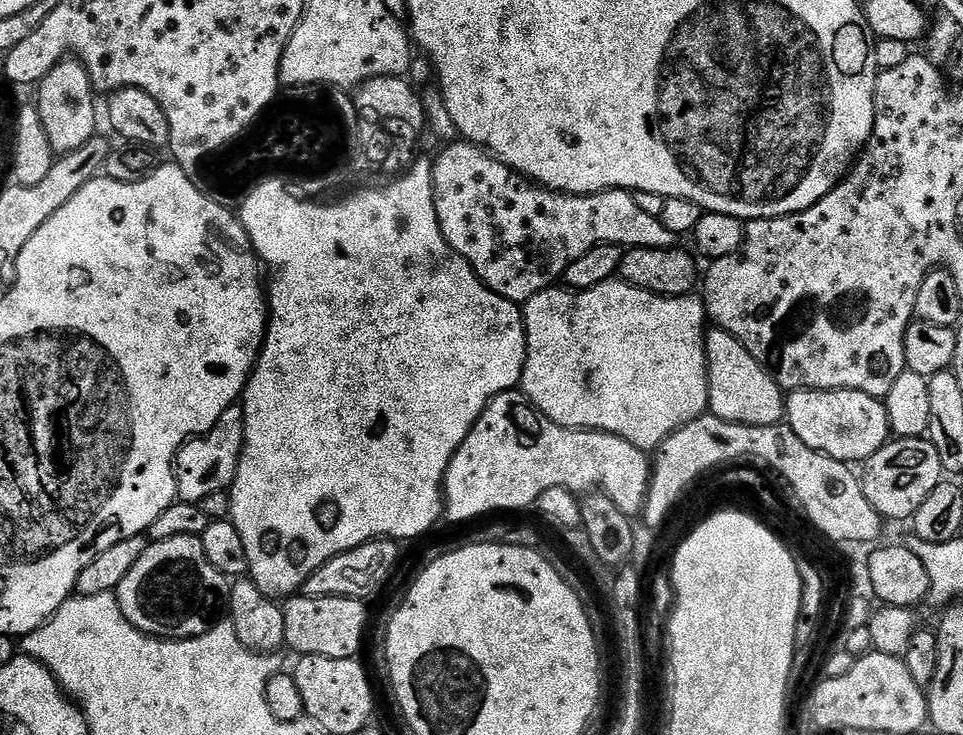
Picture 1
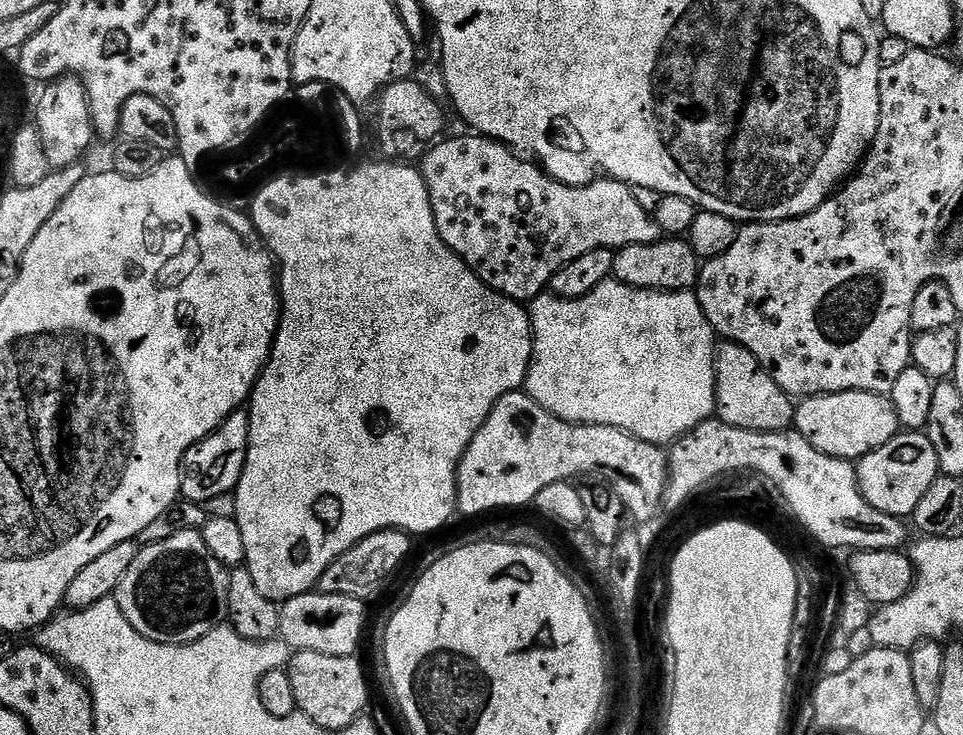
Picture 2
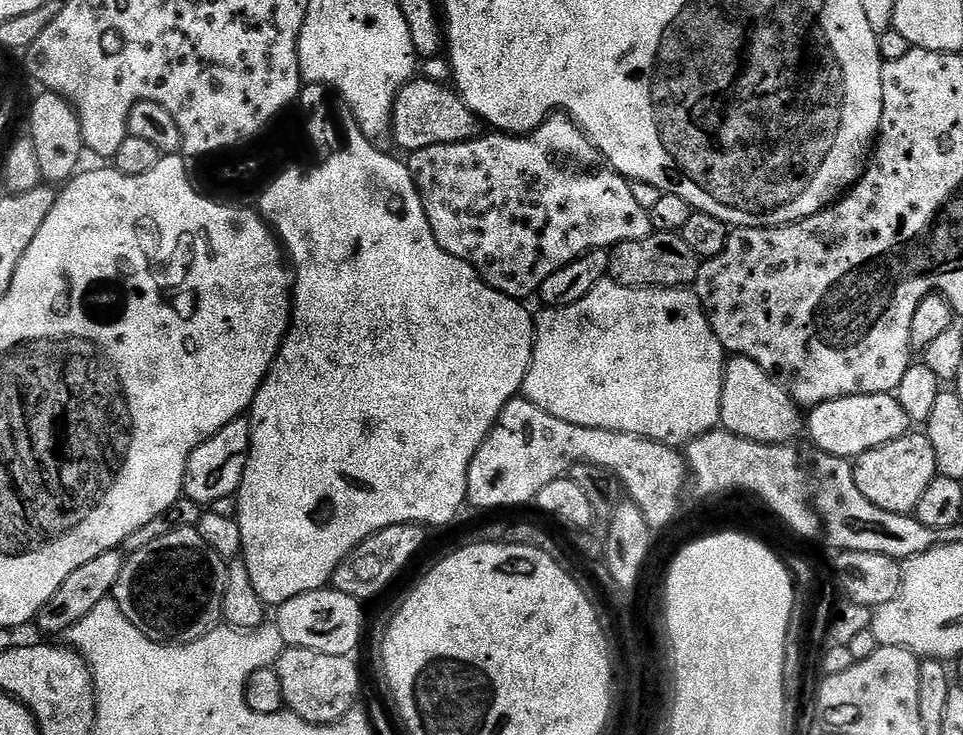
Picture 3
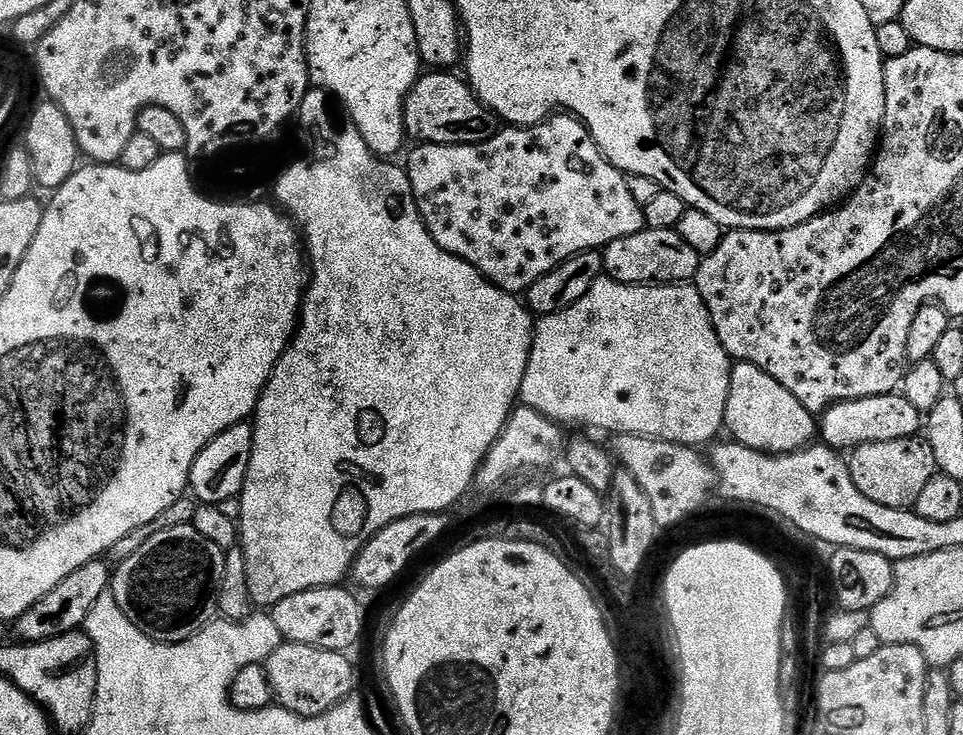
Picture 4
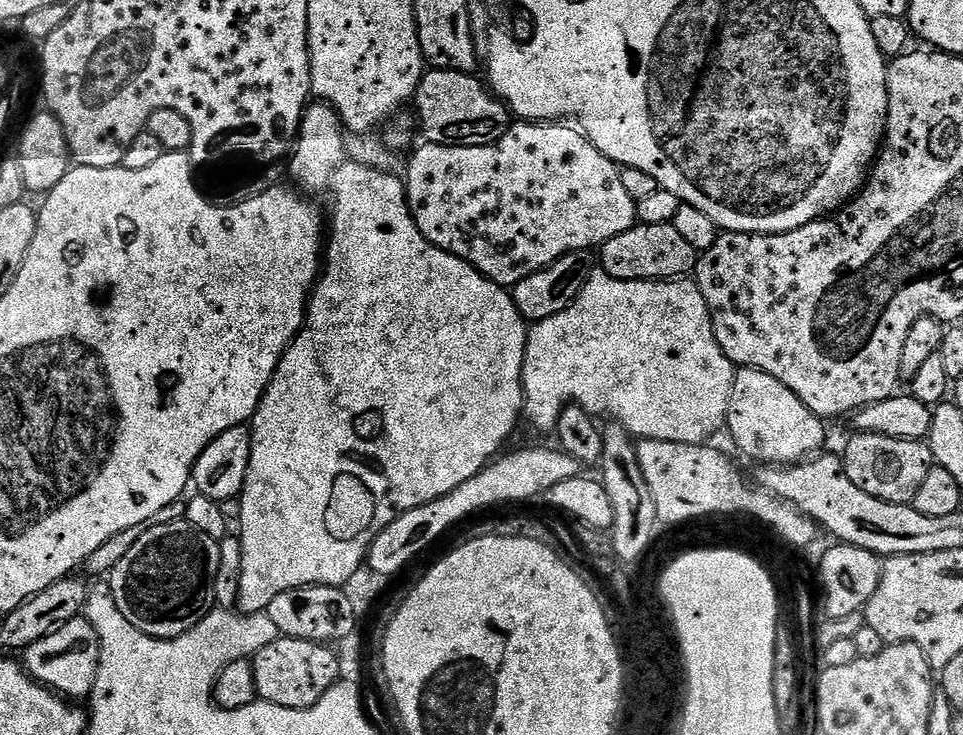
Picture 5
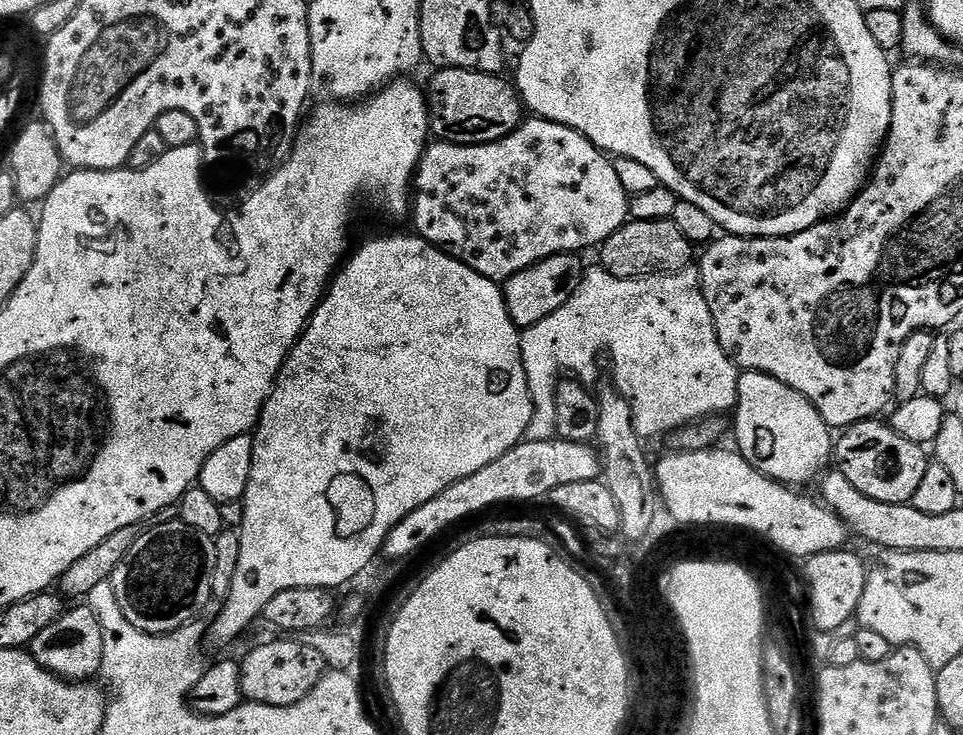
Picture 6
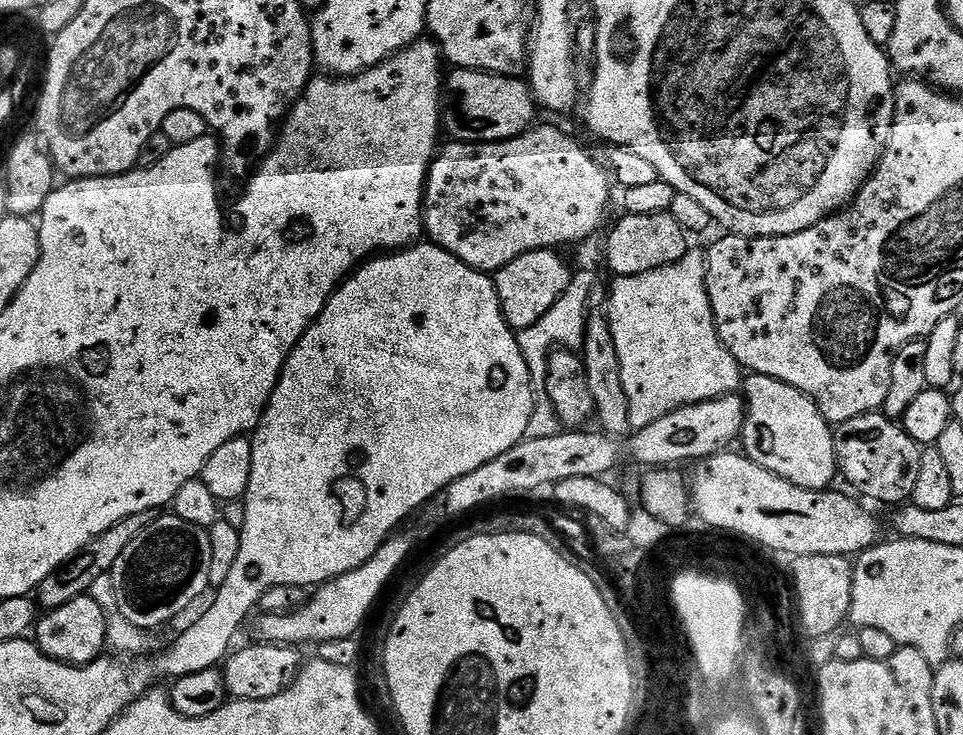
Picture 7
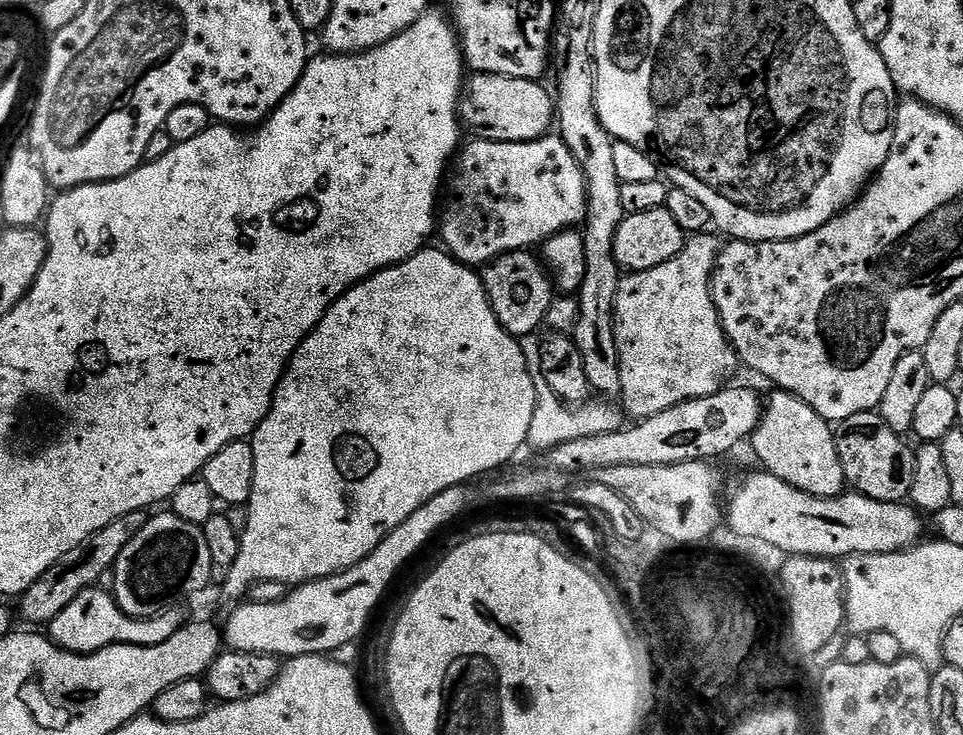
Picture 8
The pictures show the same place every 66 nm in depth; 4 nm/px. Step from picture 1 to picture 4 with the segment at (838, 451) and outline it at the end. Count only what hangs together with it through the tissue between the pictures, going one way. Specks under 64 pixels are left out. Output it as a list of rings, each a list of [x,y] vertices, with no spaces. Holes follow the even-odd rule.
[[[903,394],[843,400],[827,408],[818,420],[819,439],[824,439],[821,441],[827,447],[837,450],[851,450],[870,442],[894,442],[898,438],[910,438],[917,435],[921,428],[922,413],[914,410]]]

